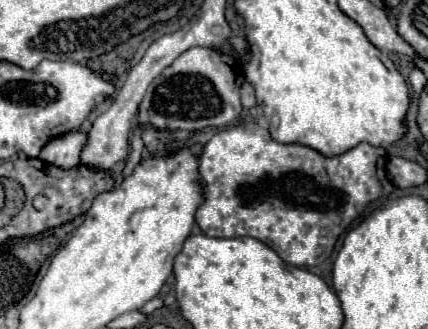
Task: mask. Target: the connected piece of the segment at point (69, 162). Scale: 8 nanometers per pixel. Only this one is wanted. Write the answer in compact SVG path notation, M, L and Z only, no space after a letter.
M72 130L50 140L42 148L40 160L46 160L48 164L54 164L58 168L74 168L80 164L80 152L84 150L84 146L86 146L86 132Z

